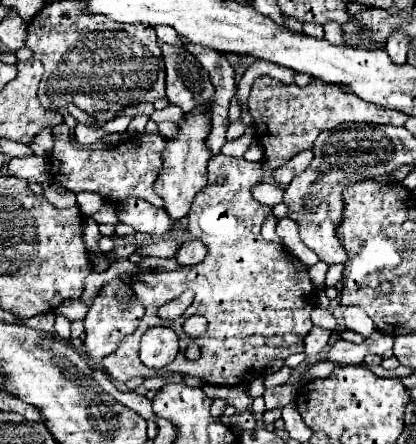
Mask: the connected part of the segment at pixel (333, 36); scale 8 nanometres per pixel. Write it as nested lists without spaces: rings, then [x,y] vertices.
[[[328,25],[324,27],[324,33],[326,33],[326,41],[332,43],[332,45],[338,45],[338,47],[344,47],[344,35],[342,35],[342,29],[340,25]]]

